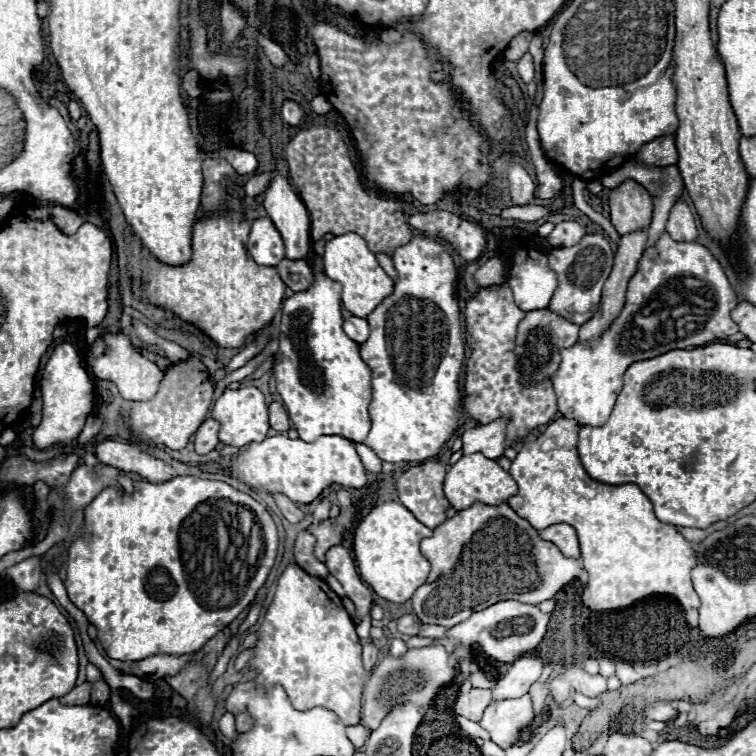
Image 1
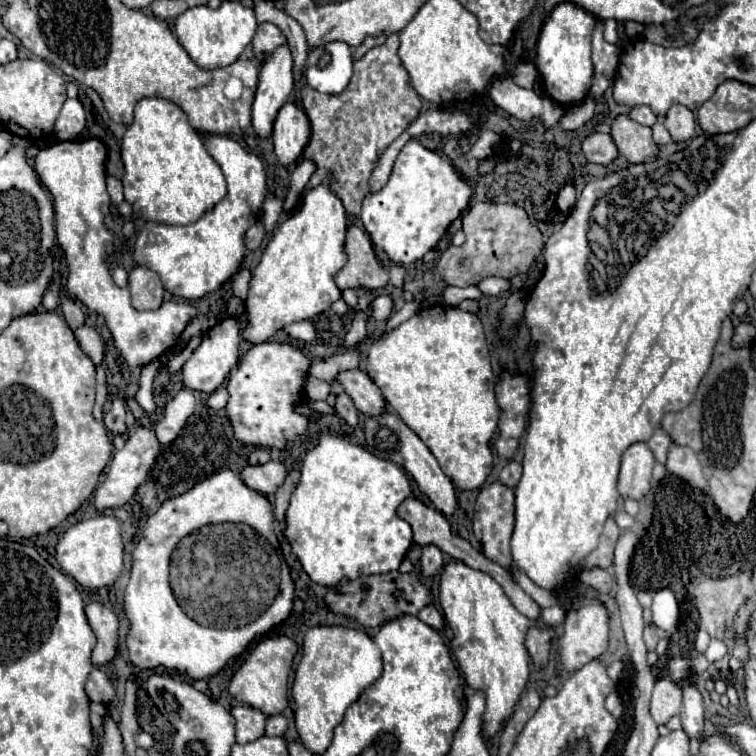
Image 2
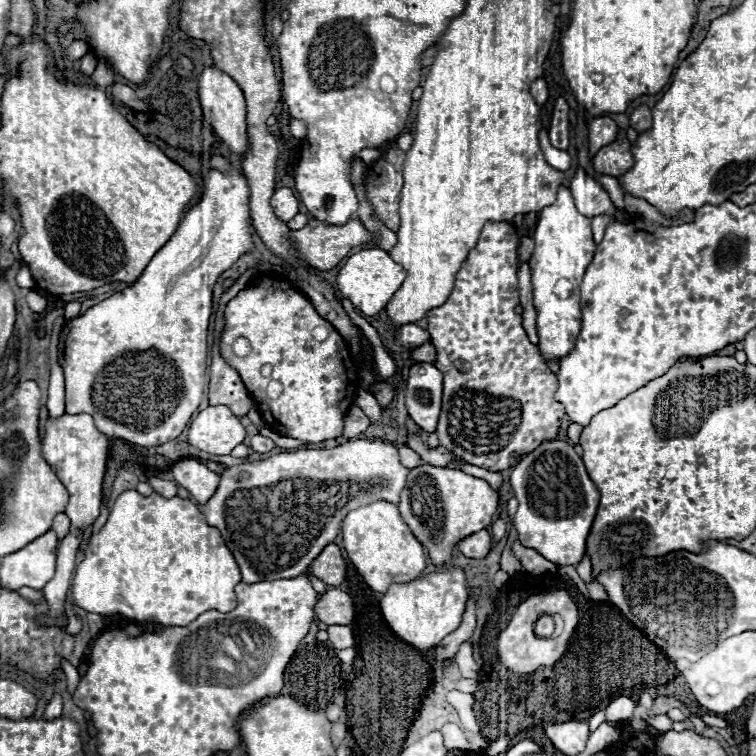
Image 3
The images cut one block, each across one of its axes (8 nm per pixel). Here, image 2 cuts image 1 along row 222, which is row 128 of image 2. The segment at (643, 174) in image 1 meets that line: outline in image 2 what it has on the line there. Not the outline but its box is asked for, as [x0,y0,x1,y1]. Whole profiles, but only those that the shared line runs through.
[652,122,672,144]

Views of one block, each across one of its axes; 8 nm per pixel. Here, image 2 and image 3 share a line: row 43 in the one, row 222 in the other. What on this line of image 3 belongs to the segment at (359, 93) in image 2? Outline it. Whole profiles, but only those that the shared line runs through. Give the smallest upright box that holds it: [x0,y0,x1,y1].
[366,146,406,232]

